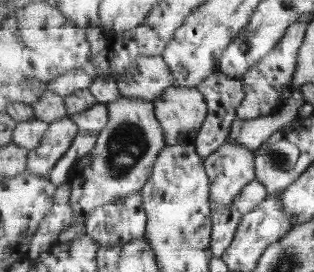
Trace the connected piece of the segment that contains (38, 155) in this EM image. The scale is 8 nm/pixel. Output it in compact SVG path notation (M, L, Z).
M70 117L51 123L39 147L29 151L29 172L49 177L79 132L79 126Z

